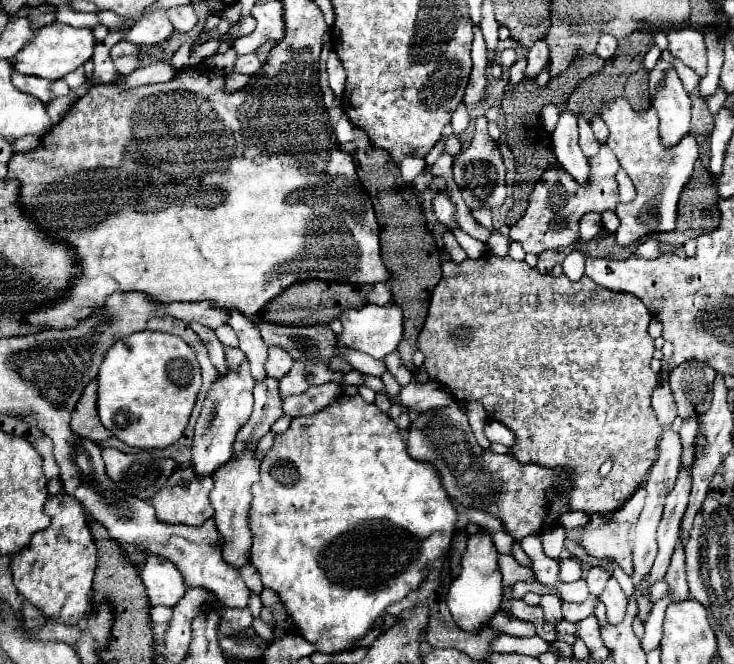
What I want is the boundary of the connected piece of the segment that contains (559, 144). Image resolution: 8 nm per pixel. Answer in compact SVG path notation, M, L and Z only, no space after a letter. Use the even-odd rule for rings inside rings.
M564 100L560 106L560 122L552 134L552 148L558 162L564 166L566 172L572 174L572 178L576 178L578 182L588 182L588 158L578 146L576 114L568 110L568 100Z

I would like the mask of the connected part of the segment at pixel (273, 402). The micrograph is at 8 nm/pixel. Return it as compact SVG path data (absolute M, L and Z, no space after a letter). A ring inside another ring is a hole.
M268 378L254 386L254 412L248 422L238 430L232 458L238 458L244 450L254 450L258 440L270 430L272 422L284 416L282 400L278 398L278 380Z

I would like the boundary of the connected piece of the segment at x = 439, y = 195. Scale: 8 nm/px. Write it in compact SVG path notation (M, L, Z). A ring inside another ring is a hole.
M442 190L442 192L436 192L436 196L432 198L432 210L436 214L436 218L448 226L450 230L458 230L458 222L456 222L456 204L452 202L448 190Z

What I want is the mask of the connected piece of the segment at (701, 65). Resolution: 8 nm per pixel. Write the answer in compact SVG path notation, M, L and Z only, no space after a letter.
M682 28L682 30L668 30L668 50L674 58L682 60L686 66L690 66L698 76L706 74L706 48L704 38L698 30Z

